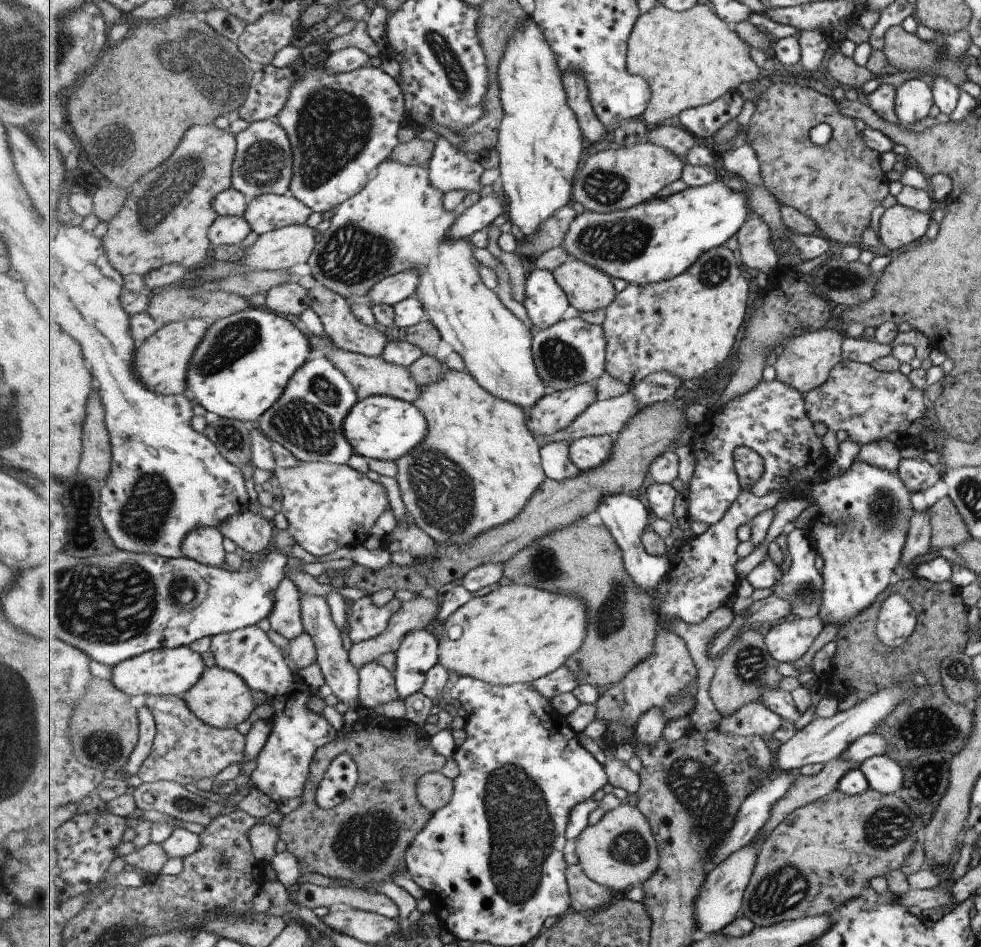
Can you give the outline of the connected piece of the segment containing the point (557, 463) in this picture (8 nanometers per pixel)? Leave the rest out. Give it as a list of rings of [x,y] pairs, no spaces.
[[[558,441],[543,445],[541,456],[547,479],[563,481],[578,476],[582,471],[570,460],[570,441]]]

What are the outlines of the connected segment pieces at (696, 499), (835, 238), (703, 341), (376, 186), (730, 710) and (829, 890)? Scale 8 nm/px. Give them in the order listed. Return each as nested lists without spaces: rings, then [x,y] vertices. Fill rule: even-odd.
[[[777,378],[770,382],[762,381],[752,392],[738,397],[725,407],[719,406],[717,409],[711,406],[708,420],[701,426],[693,427],[691,445],[697,454],[697,464],[689,483],[687,518],[708,526],[719,523],[744,490],[734,456],[739,447],[750,447],[763,458],[763,477],[752,488],[756,496],[772,491],[784,494],[785,490],[796,493],[794,488],[797,484],[805,482],[807,476],[811,478],[821,472],[823,460],[821,440],[811,430],[805,397]],[[699,449],[705,453],[704,458],[700,457]]]
[[[799,84],[771,85],[758,99],[756,110],[749,122],[745,144],[749,144],[759,156],[761,178],[766,188],[777,198],[780,205],[794,207],[808,220],[814,221],[819,234],[831,244],[839,246],[860,245],[860,237],[870,226],[872,210],[888,196],[888,184],[885,174],[880,170],[878,154],[864,144],[861,134],[857,133],[851,118],[842,116],[837,111],[833,98],[819,94],[819,90]],[[818,123],[826,123],[831,127],[831,138],[825,146],[817,150],[825,150],[827,160],[817,160],[815,168],[815,145],[808,140],[807,132]]]
[[[725,246],[707,252],[683,275],[673,279],[647,285],[629,283],[606,310],[607,319],[602,325],[608,341],[606,371],[631,388],[646,380],[647,376],[663,372],[669,372],[682,381],[704,379],[721,367],[733,352],[739,330],[745,322],[749,298],[751,286],[737,264],[737,252],[731,252]]]
[[[392,158],[384,161],[362,192],[334,210],[330,227],[319,236],[314,254],[308,261],[312,277],[317,283],[333,290],[345,299],[349,296],[367,298],[371,290],[384,279],[408,269],[417,269],[422,276],[416,296],[427,309],[430,320],[440,331],[442,340],[458,353],[478,384],[500,400],[510,401],[529,413],[547,395],[549,386],[538,374],[533,344],[535,330],[527,328],[497,296],[487,288],[479,274],[479,262],[471,241],[446,240],[446,233],[454,227],[454,211],[447,211],[443,192],[429,184],[427,165],[403,165]]]
[[[758,631],[743,632],[734,638],[717,660],[718,668],[710,685],[710,696],[723,718],[737,715],[745,706],[763,702],[764,688],[778,690],[781,686],[779,662],[769,653],[766,636]]]
[[[870,788],[865,793],[854,796],[839,793],[835,789],[810,804],[801,804],[801,807],[798,810],[795,810],[790,816],[787,816],[787,819],[782,824],[779,824],[779,826],[774,829],[774,832],[768,836],[766,844],[762,847],[762,850],[758,855],[754,874],[747,886],[742,903],[741,914],[749,921],[752,921],[756,928],[774,926],[783,923],[784,921],[803,919],[812,915],[829,915],[832,911],[840,908],[849,900],[863,895],[867,888],[869,888],[869,881],[871,878],[877,876],[885,877],[889,872],[899,870],[903,865],[903,862],[906,860],[906,857],[912,852],[916,841],[921,840],[920,836],[923,834],[923,829],[924,825],[923,822],[921,822],[921,818],[909,808],[909,804],[907,804],[903,798],[897,796],[897,794],[880,794]],[[801,844],[807,844],[807,862],[805,862],[805,866],[803,866],[803,860],[801,860],[801,862],[797,860],[795,866],[793,866],[793,864],[791,864],[791,854],[797,854],[797,850],[801,848]]]

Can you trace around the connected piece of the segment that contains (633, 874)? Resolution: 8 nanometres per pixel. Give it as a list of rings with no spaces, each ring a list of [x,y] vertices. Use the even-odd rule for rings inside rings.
[[[623,804],[597,825],[589,825],[576,843],[579,863],[591,880],[613,891],[643,885],[660,866],[658,841],[649,820],[638,806]]]

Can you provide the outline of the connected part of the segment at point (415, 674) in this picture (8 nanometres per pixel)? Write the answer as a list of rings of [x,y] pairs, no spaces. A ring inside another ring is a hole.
[[[429,628],[410,632],[404,639],[403,645],[395,653],[397,654],[397,671],[394,673],[396,688],[399,699],[406,704],[406,701],[423,689],[426,682],[426,675],[431,668],[440,662],[440,642],[438,629]]]

